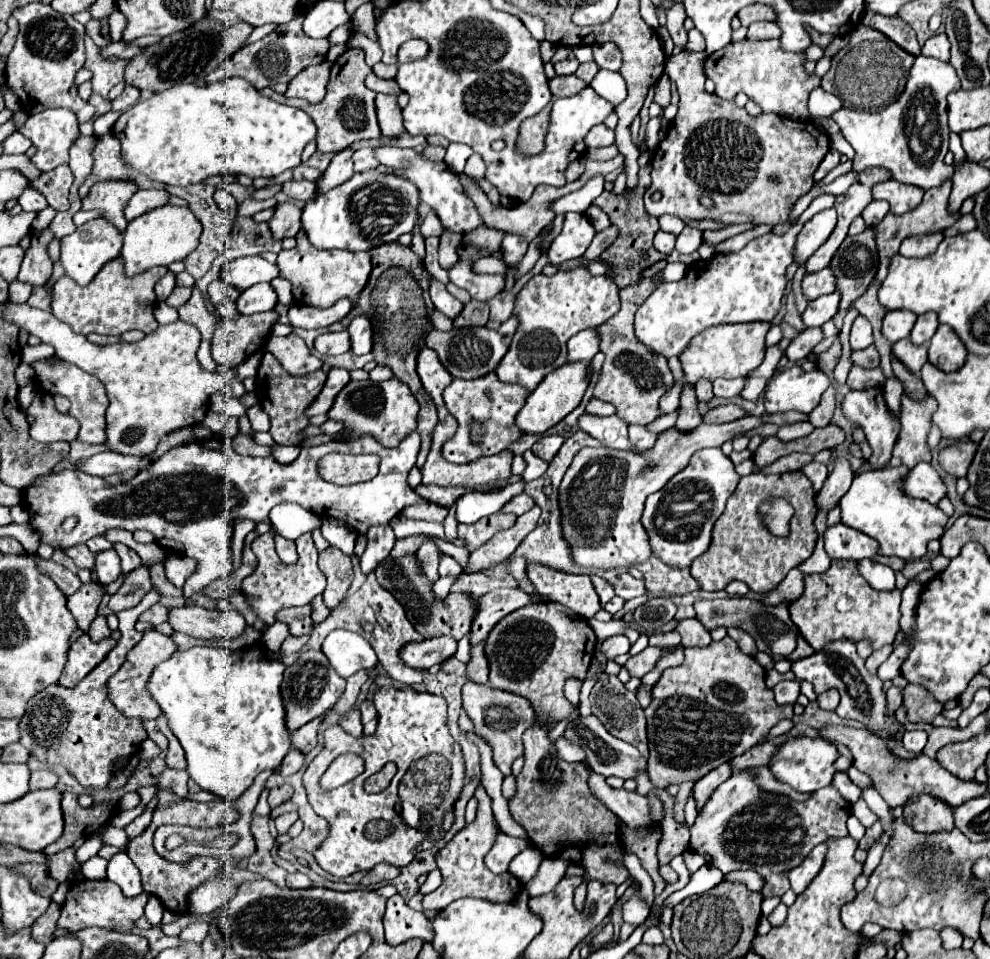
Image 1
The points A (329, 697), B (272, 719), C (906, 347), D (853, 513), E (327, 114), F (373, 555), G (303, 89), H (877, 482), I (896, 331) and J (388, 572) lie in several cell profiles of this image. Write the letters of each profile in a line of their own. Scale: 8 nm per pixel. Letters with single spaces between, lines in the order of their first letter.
A
B
C
D H
E
F
G
I
J

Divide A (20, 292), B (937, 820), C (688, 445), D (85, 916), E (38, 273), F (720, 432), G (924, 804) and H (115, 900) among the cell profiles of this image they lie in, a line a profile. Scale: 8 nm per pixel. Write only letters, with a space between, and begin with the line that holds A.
A
B G
C F
D H
E

